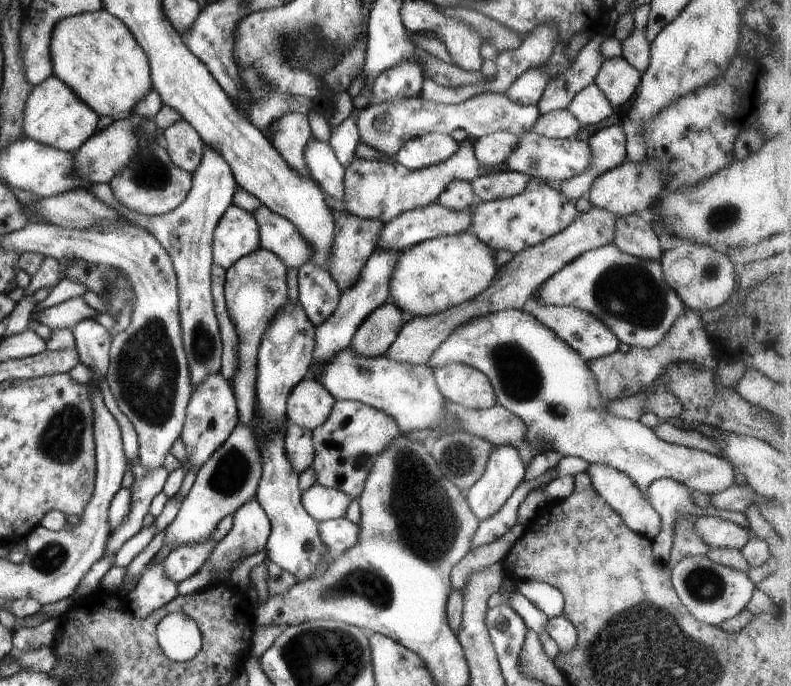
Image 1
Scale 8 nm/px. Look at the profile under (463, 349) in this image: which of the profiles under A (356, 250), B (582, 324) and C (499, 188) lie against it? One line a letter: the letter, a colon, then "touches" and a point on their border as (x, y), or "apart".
A: apart
B: touches (558, 336)
C: apart

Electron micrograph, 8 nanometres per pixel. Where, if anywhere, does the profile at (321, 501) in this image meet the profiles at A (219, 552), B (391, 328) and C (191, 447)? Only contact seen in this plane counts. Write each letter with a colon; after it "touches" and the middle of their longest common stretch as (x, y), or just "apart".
A: apart
B: apart
C: apart

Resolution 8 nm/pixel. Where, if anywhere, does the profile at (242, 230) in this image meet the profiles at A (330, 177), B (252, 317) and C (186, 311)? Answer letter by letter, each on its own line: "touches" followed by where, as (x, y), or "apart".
A: apart
B: touches (240, 257)
C: touches (212, 231)

